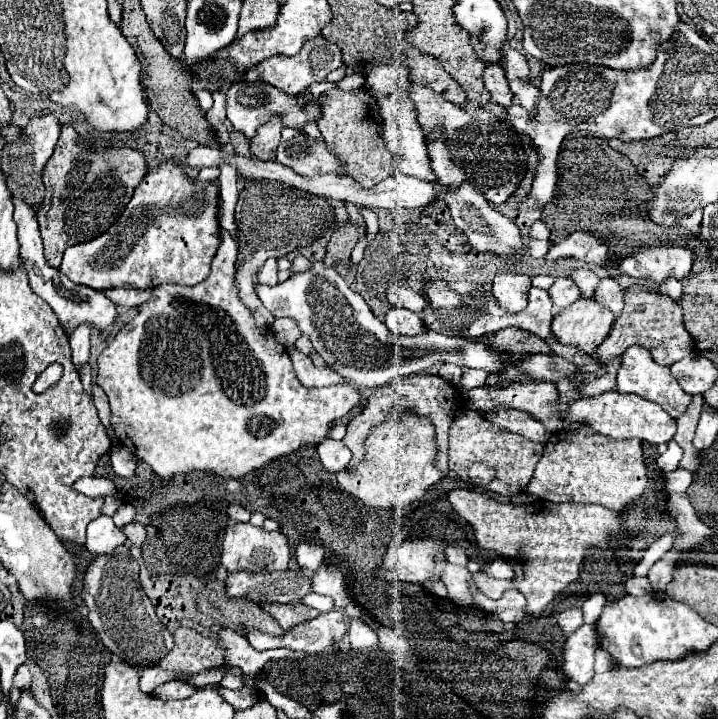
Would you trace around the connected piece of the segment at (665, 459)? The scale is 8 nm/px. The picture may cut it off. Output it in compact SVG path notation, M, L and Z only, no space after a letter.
M670 441L666 453L662 453L662 455L658 457L658 467L660 467L664 473L674 471L674 469L678 469L680 459L682 459L682 449L678 447L676 441Z

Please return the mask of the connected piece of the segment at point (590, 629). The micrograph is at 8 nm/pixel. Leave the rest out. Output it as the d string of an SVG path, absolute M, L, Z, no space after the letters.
M582 625L564 643L564 675L584 685L594 677L594 651L598 635L594 625Z

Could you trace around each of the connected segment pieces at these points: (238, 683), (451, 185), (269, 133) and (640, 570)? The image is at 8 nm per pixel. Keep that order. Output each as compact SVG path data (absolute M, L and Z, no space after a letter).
M229 667L228 673L221 681L220 685L227 689L242 688L244 686L242 675L242 670L238 669L238 667Z
M444 135L428 139L428 155L430 155L430 161L432 161L432 169L434 169L436 177L440 179L440 183L446 189L456 189L460 185L460 181L464 179L464 173L460 171L458 165L454 165L442 137Z
M274 115L250 139L250 151L258 161L274 161L276 159L276 147L278 147L278 141L280 141L280 131L282 131L280 117Z
M675 529L670 533L664 534L655 541L645 552L643 558L636 564L633 575L637 577L646 576L650 568L658 561L662 555L671 548L671 545L678 535Z

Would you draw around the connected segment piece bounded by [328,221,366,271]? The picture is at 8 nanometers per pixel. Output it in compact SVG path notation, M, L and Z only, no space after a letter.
M346 221L336 229L336 233L328 241L328 257L334 261L334 269L344 271L350 265L350 251L364 233L366 225L358 225L352 221Z

